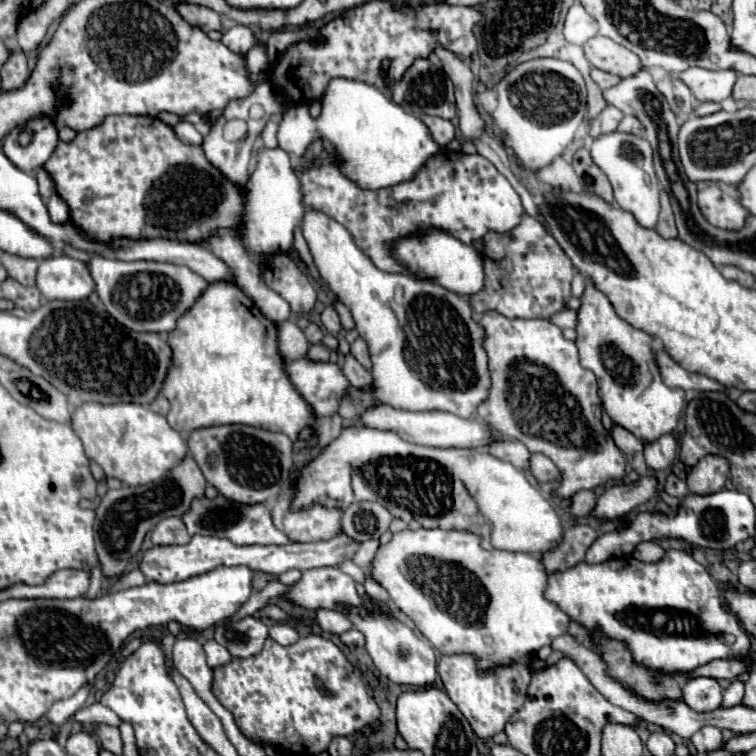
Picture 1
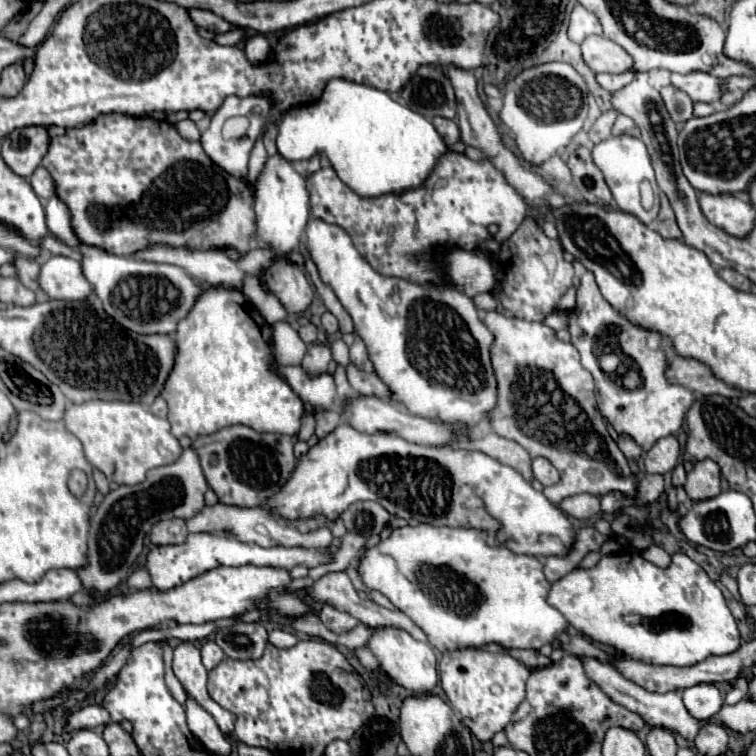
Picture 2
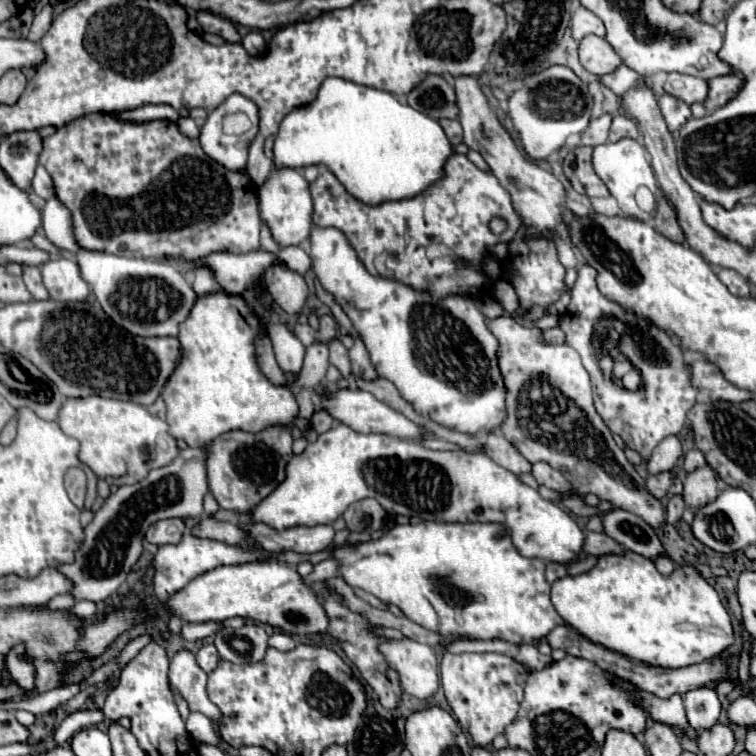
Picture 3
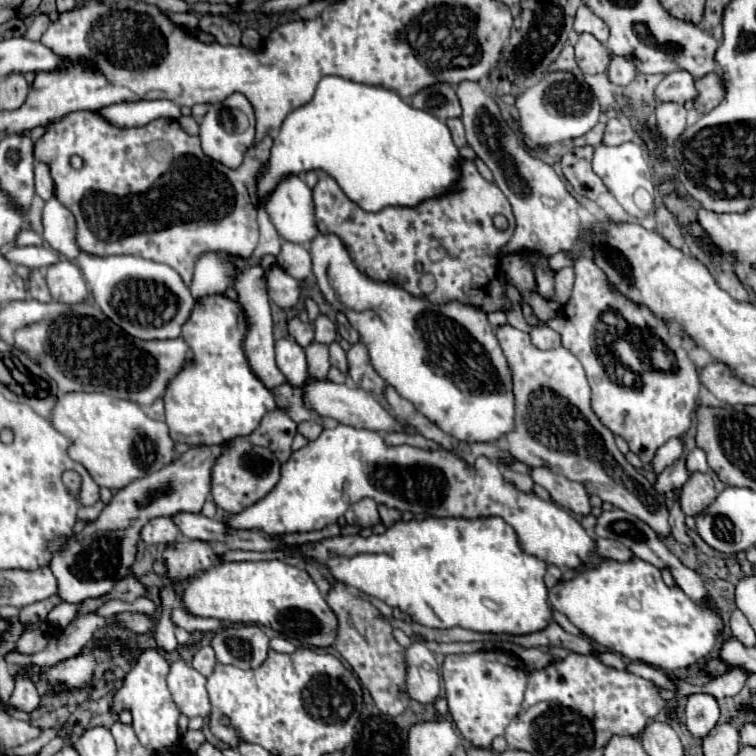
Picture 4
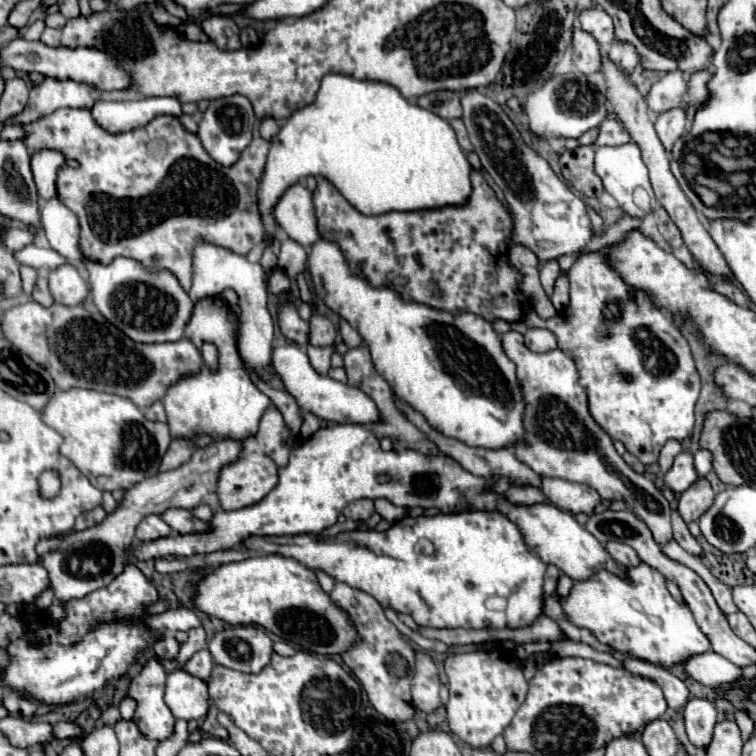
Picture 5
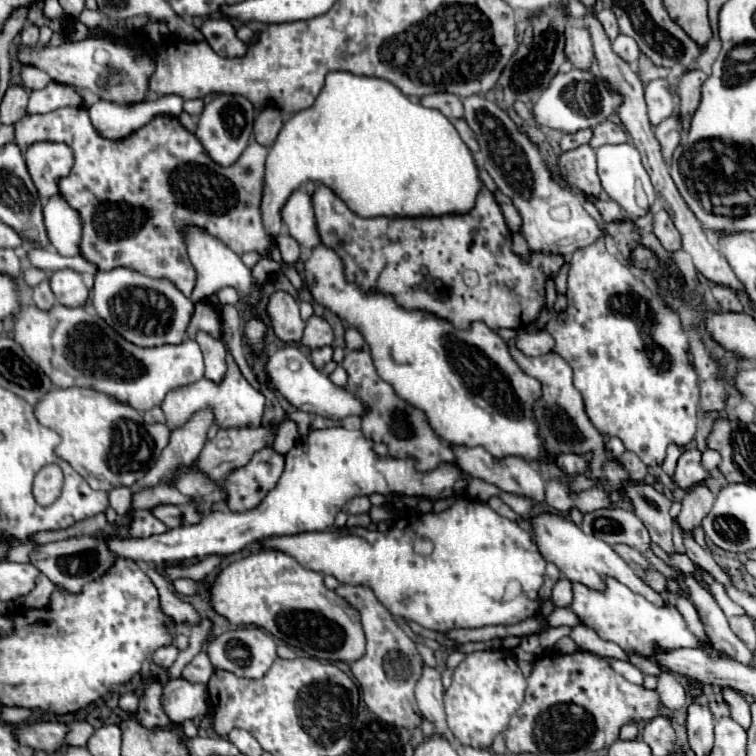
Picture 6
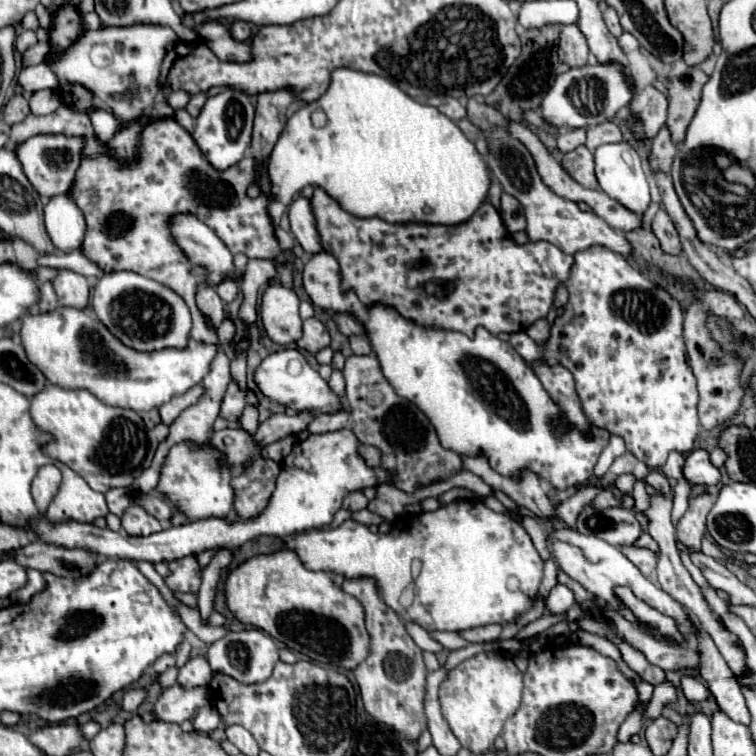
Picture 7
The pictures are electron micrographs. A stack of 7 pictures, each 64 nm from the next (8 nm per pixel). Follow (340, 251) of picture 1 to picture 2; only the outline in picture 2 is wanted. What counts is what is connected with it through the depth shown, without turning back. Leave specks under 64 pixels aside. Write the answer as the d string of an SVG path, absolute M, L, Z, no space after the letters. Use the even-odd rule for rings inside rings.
M312 216L306 230L306 244L318 266L320 278L334 290L346 312L352 316L356 332L366 342L374 372L388 386L390 398L402 404L408 412L430 416L434 420L462 422L466 426L476 426L480 420L486 420L490 408L496 404L496 380L490 364L490 344L494 342L494 336L478 318L472 298L450 286L444 286L442 290L442 286L422 286L418 282L376 272L354 248L348 232L336 224Z

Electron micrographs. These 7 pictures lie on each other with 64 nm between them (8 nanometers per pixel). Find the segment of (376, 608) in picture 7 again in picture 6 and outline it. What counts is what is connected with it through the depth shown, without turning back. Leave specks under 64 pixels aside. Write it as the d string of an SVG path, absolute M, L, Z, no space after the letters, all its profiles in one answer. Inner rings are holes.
M340 584L336 594L342 596L354 610L360 612L362 628L366 634L366 652L362 658L350 664L354 678L360 682L366 706L388 724L398 724L402 728L416 728L422 722L418 704L414 700L414 684L422 672L422 658L416 644L396 626L392 614L378 602L374 592L364 586Z

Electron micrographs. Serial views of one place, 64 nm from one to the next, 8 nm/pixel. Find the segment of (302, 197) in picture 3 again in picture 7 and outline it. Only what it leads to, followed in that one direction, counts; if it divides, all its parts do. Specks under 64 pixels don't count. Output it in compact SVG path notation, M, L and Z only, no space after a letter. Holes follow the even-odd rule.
M298 196L292 200L292 204L288 206L288 220L290 220L290 230L294 234L294 238L300 242L300 246L314 254L320 252L320 236L316 230L316 220L312 214L312 206L310 200L304 196Z

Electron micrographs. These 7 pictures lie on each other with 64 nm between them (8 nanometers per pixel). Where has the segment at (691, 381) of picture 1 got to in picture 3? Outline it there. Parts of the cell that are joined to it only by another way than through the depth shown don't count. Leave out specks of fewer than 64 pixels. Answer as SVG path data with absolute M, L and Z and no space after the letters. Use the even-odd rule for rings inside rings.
M694 360L694 362L688 362L686 366L692 372L692 386L698 390L708 390L714 400L726 400L732 404L740 404L742 400L750 400L752 396L748 390L740 390L738 386L730 384L722 376L722 372L706 360Z

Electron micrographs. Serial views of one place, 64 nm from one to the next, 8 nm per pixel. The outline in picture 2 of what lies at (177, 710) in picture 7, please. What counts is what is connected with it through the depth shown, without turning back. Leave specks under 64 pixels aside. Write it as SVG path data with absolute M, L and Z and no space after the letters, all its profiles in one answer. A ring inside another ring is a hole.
M180 642L174 650L174 674L176 678L182 682L182 686L186 688L186 692L196 698L218 722L220 730L230 736L232 726L230 726L230 718L232 714L228 710L224 710L220 704L216 704L210 696L208 696L207 682L208 671L202 664L200 658L200 650L196 644L192 642Z

